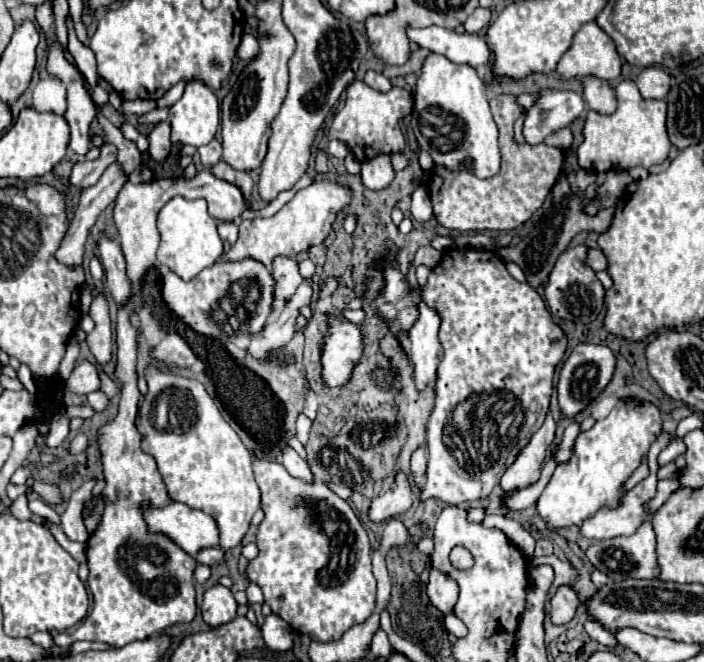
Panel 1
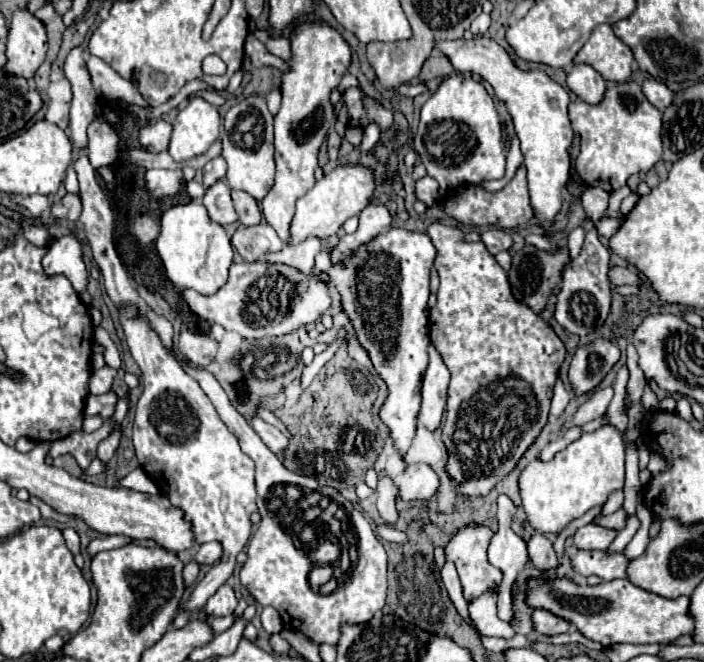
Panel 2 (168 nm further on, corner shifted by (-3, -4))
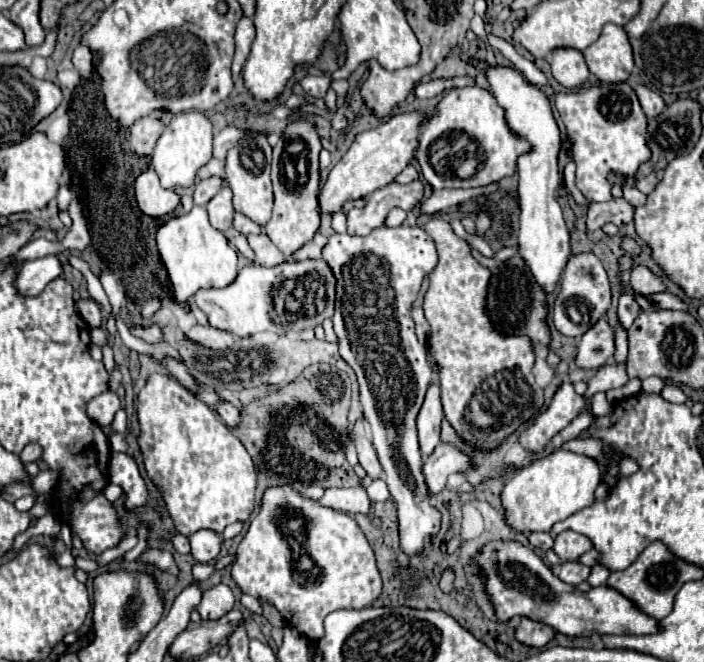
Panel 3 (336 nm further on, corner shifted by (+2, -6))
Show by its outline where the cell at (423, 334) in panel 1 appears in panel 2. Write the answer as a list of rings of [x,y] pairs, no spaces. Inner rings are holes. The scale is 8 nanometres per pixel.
[[[429,346],[429,368],[423,378],[423,404],[419,412],[419,422],[435,432],[441,424],[445,404],[447,404],[447,386],[449,386],[449,370],[443,364],[435,346]]]

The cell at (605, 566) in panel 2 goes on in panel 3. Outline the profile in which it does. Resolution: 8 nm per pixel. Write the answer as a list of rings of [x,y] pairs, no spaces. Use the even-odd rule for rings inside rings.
[[[570,560],[570,562],[564,562],[564,564],[560,566],[558,578],[560,578],[562,582],[566,582],[566,584],[578,586],[580,582],[588,580],[590,570],[592,570],[590,566],[584,566],[584,564],[582,564],[582,562],[578,562],[578,560]]]

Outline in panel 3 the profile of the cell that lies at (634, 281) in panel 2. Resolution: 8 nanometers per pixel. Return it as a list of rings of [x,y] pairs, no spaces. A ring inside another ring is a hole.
[[[636,264],[630,272],[630,286],[640,296],[648,296],[648,294],[664,290],[662,280],[658,276],[654,276],[646,266],[640,266],[640,264]]]

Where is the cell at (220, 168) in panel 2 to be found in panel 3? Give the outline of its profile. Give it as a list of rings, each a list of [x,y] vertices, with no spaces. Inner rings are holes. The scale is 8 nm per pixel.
[[[210,176],[206,180],[196,182],[196,186],[194,186],[194,204],[204,206],[210,198],[214,198],[218,194],[220,188],[222,188],[222,178],[218,178],[218,176]]]

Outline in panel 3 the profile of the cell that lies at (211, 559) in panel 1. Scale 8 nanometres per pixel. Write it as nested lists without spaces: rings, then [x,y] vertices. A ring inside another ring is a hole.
[[[202,530],[196,532],[194,536],[190,536],[190,544],[192,544],[192,558],[194,562],[212,562],[216,560],[220,546],[222,546],[222,536],[210,530]]]

